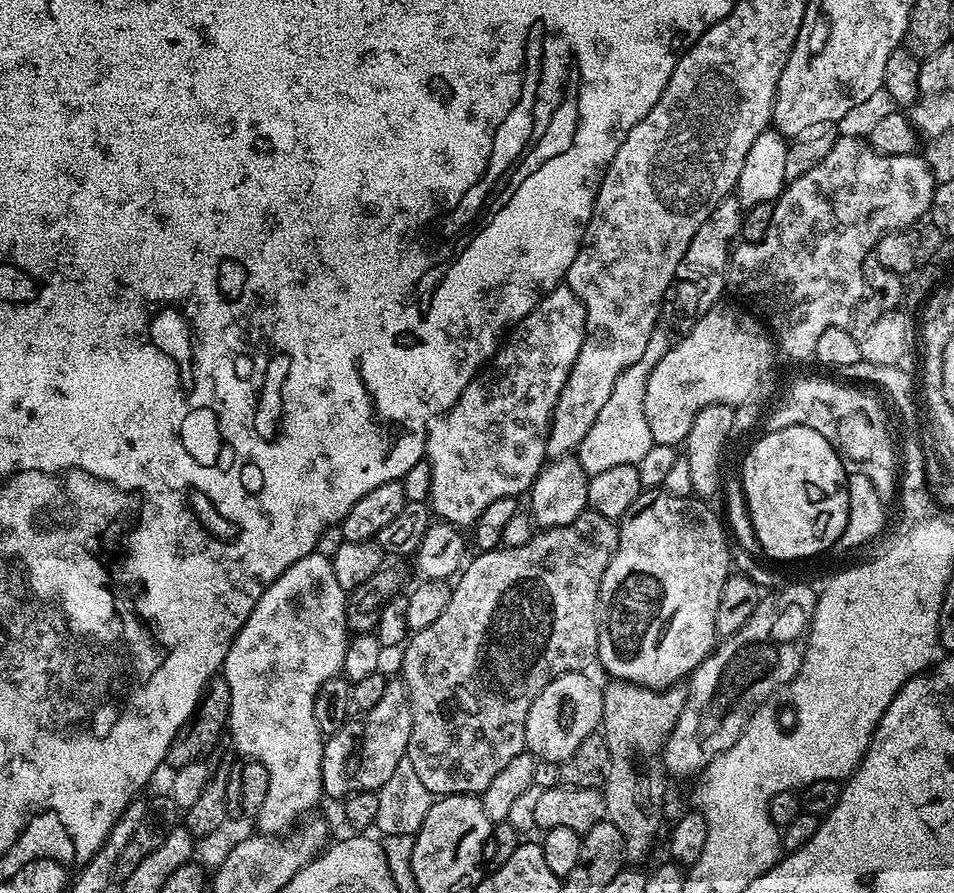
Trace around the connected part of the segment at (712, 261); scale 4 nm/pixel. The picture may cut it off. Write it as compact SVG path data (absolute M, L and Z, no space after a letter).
M735 195L726 197L710 214L710 218L706 218L706 222L698 226L686 254L682 254L682 262L678 262L677 277L688 284L696 284L697 290L700 291L696 296L697 313L703 314L710 310L721 299L720 291L725 291L728 257L740 231L741 215L740 202Z

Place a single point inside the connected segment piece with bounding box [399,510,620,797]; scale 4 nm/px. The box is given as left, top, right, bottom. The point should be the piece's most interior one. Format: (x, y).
(519, 617)

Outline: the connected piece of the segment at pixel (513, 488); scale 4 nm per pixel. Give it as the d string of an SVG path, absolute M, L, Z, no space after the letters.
M567 286L550 290L540 299L538 306L534 306L534 310L530 310L530 314L511 329L502 351L467 384L458 402L429 423L426 459L432 468L430 508L443 523L475 525L490 502L498 502L498 498L507 496L519 497L520 492L527 493L531 489L546 463L554 406L566 386L578 350L582 350L585 326L586 310L578 294Z

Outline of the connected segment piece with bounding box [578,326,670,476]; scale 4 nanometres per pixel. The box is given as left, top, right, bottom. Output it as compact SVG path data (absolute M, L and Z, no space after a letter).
M663 327L652 329L650 342L646 342L646 350L634 366L626 366L622 374L618 374L618 382L614 382L614 390L610 390L610 398L606 398L606 406L598 410L598 418L594 418L594 426L590 426L590 434L580 443L578 459L582 470L589 476L602 474L602 470L610 470L610 466L640 463L652 445L650 426L646 426L646 382L650 374L658 366L658 362L670 347L670 336Z

